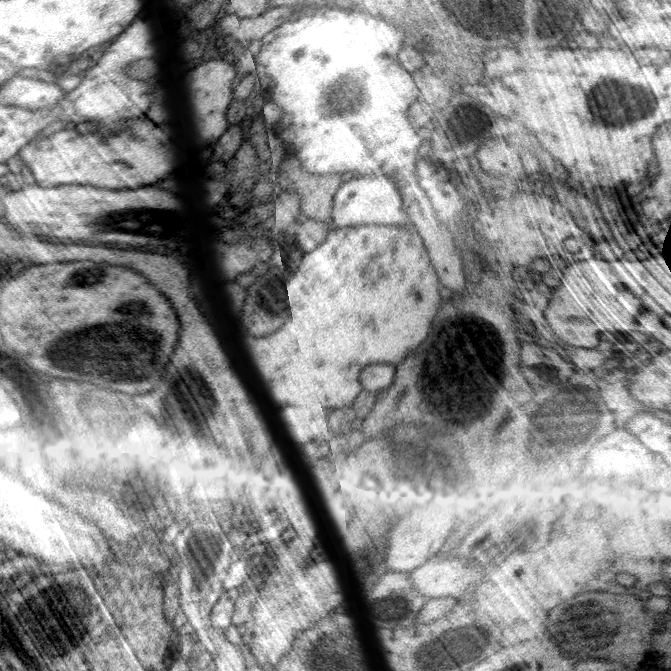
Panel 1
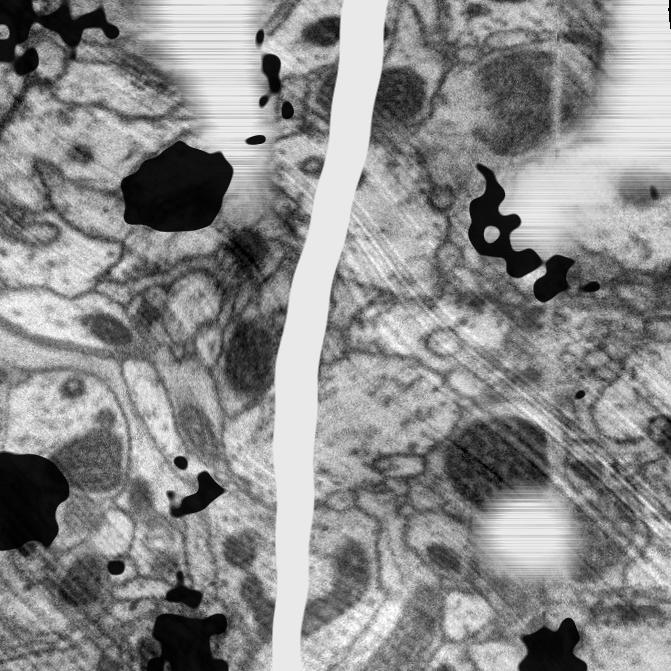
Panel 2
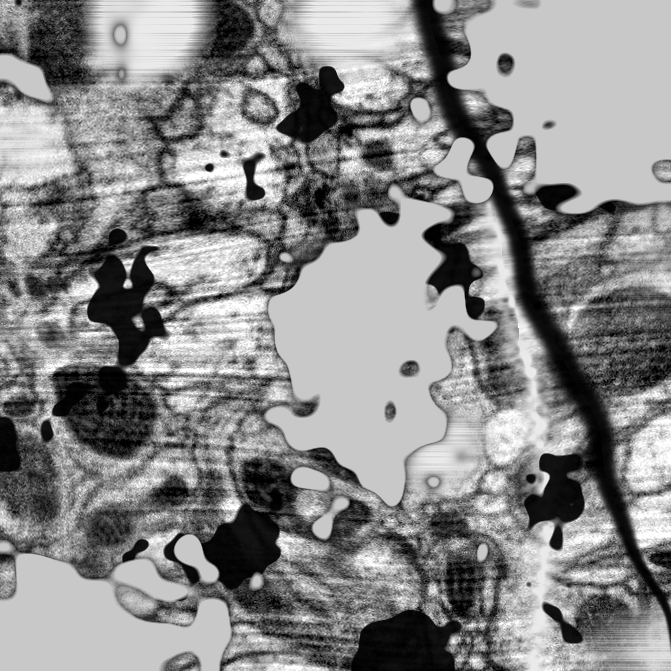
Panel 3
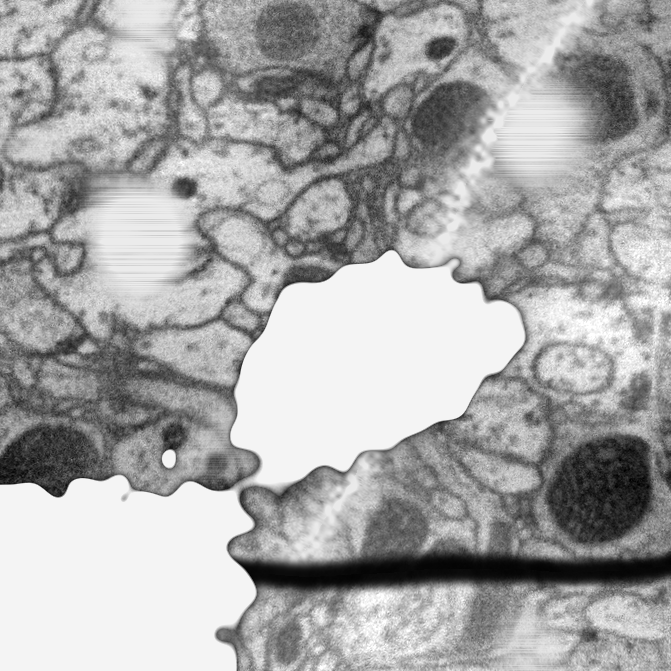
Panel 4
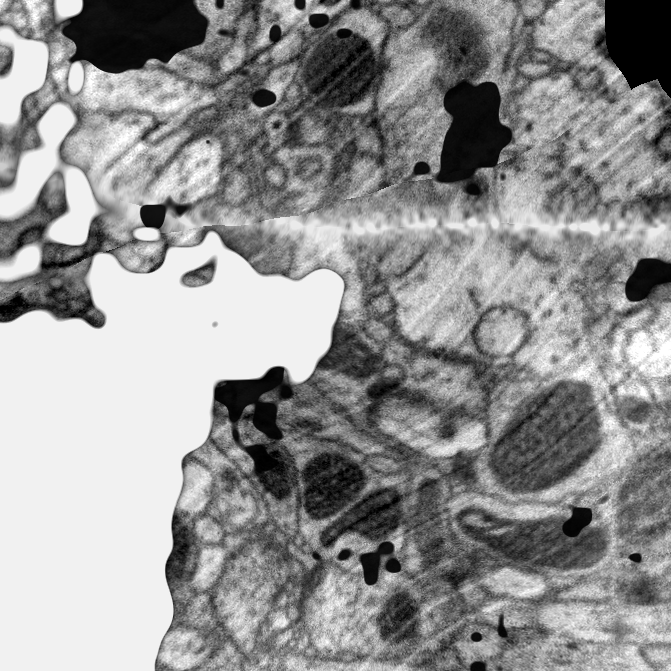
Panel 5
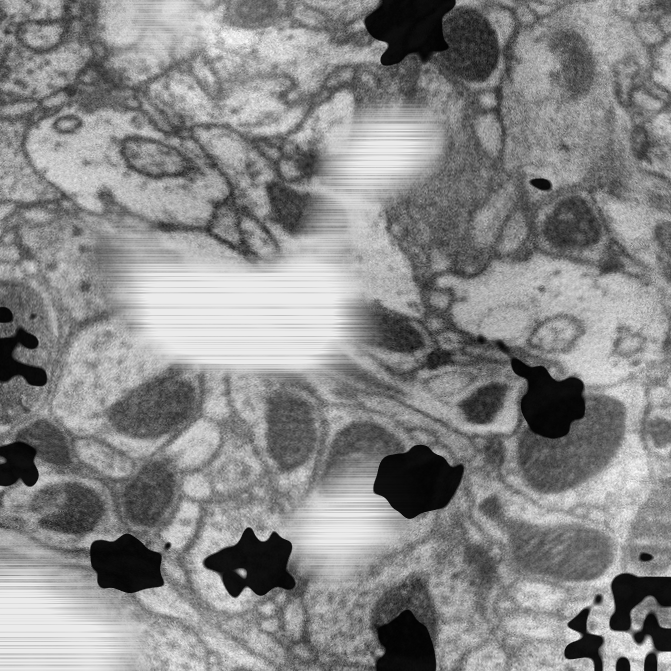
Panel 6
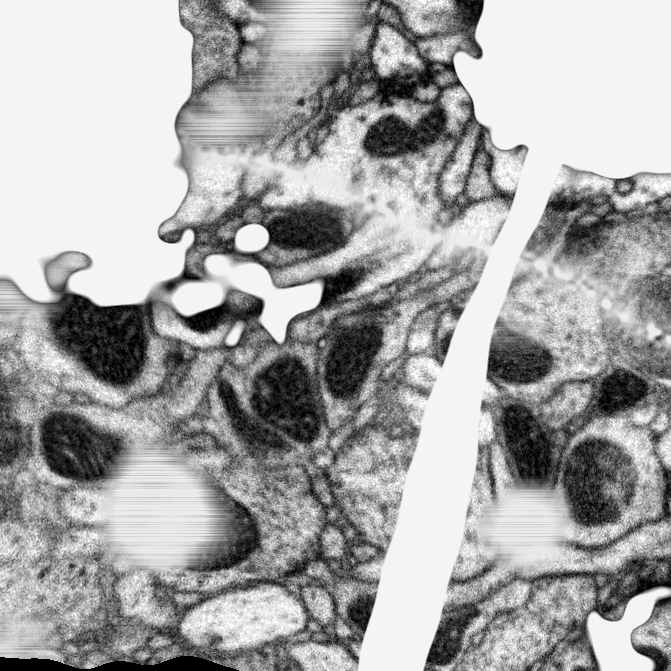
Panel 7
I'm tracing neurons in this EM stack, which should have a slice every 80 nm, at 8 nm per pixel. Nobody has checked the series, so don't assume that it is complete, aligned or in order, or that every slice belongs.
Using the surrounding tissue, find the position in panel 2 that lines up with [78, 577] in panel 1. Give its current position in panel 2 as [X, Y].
[18, 666]

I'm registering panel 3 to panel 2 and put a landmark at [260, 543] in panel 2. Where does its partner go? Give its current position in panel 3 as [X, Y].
[323, 464]

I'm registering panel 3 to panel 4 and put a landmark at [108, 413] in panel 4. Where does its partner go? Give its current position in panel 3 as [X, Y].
[561, 282]

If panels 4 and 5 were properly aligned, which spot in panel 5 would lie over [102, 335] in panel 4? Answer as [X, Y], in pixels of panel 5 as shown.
[35, 299]

